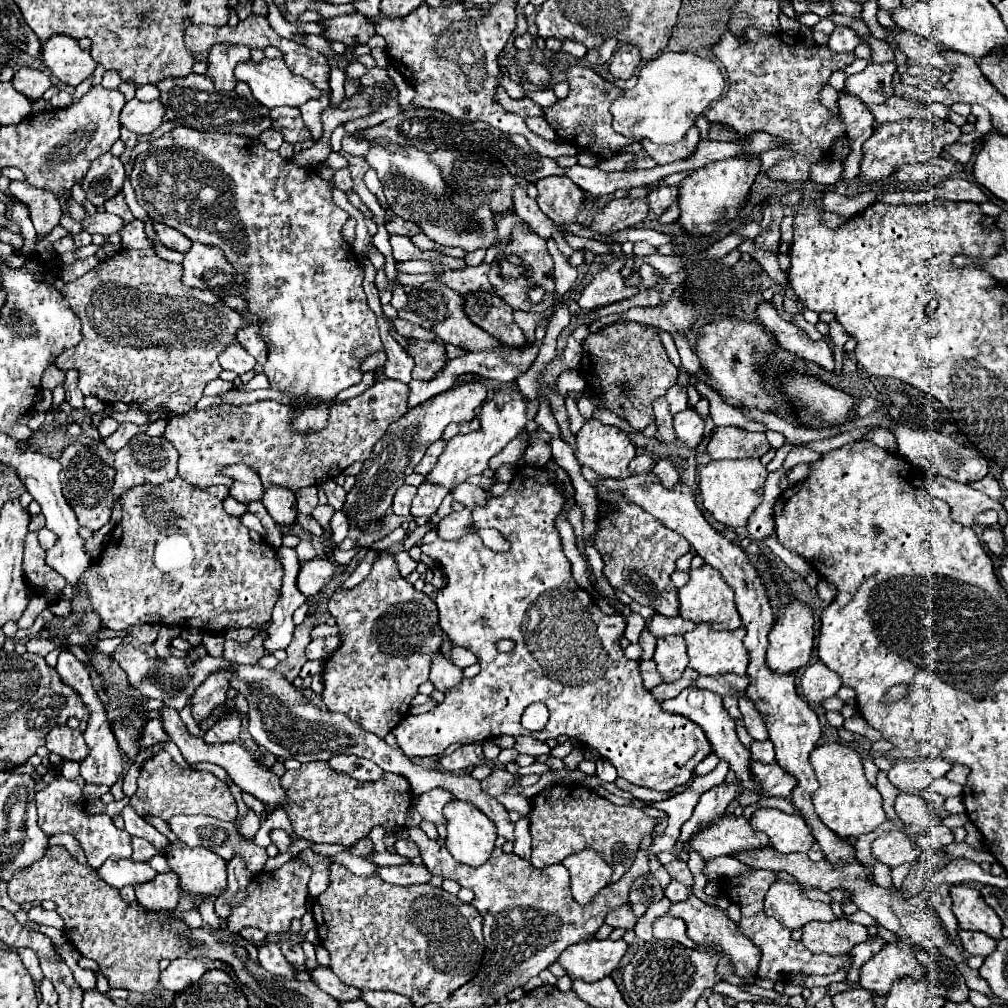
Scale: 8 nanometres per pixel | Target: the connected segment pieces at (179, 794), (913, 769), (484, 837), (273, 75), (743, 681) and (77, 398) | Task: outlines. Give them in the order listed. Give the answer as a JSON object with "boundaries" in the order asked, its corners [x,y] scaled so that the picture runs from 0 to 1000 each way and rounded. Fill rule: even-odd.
{"boundaries":[[[[160,745],[158,749],[142,757],[138,769],[138,783],[130,791],[130,799],[138,809],[148,807],[164,814],[168,814],[174,809],[207,809],[213,813],[229,814],[235,809],[235,797],[225,777],[217,775],[211,767],[176,759],[166,745]]],[[[934,751],[910,753],[910,755],[890,755],[882,763],[882,775],[896,787],[910,787],[922,781],[928,773],[938,771],[943,757]]],[[[453,793],[443,797],[441,811],[445,824],[441,840],[447,844],[447,848],[451,848],[451,852],[457,856],[467,858],[483,854],[493,832],[491,816],[469,797]]],[[[249,59],[243,63],[235,63],[237,66],[233,66],[233,78],[241,80],[247,84],[251,96],[261,102],[263,106],[271,108],[277,104],[287,104],[287,106],[299,106],[305,98],[316,96],[316,90],[313,90],[313,86],[309,86],[309,80],[289,72],[281,59],[261,59],[259,63],[251,63]]],[[[721,668],[721,670],[713,670],[713,672],[705,672],[705,670],[693,670],[686,682],[693,682],[693,684],[703,684],[715,691],[719,691],[723,686],[733,686],[735,691],[739,689],[741,684],[741,672],[737,670],[729,670],[729,668]]],[[[68,368],[64,374],[64,398],[68,398],[74,406],[82,404],[82,390],[76,384],[76,372],[74,368]]]]}

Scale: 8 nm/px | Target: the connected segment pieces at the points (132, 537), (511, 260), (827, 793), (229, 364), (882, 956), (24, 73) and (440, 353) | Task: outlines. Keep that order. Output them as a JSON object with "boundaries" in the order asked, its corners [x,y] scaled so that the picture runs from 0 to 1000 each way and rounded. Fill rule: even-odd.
{"boundaries":[[[[178,473],[160,481],[142,479],[122,491],[122,515],[110,529],[98,561],[88,563],[86,570],[82,570],[82,582],[106,624],[120,626],[130,618],[158,618],[223,628],[227,624],[259,622],[269,614],[271,602],[279,592],[281,561],[269,541],[261,537],[253,541],[239,515],[221,505],[225,491],[227,485],[221,481],[195,485]]],[[[515,225],[507,229],[507,241],[493,253],[485,267],[485,279],[495,297],[499,297],[511,309],[539,311],[549,303],[551,275],[549,257],[543,249],[543,239],[531,231],[519,231]]],[[[816,737],[805,745],[803,753],[813,775],[813,783],[805,789],[809,807],[824,824],[828,824],[828,828],[834,832],[852,830],[868,824],[878,814],[874,787],[858,773],[856,757],[850,745],[836,737]]],[[[229,340],[225,342],[225,346],[221,346],[215,354],[217,362],[225,368],[233,368],[235,372],[241,372],[245,368],[249,368],[253,364],[253,356],[237,342],[237,340]]],[[[880,936],[870,947],[856,955],[852,977],[856,981],[878,987],[892,967],[916,967],[916,957],[910,953],[904,939]]],[[[21,66],[15,72],[11,82],[19,92],[27,94],[27,98],[31,98],[31,100],[41,98],[43,92],[53,84],[45,72],[41,72],[39,68],[31,68],[31,66]]],[[[408,336],[402,342],[402,348],[410,354],[412,366],[410,366],[410,376],[416,378],[428,378],[434,374],[436,368],[443,364],[443,346],[439,340],[424,340],[424,338],[414,338]]]]}

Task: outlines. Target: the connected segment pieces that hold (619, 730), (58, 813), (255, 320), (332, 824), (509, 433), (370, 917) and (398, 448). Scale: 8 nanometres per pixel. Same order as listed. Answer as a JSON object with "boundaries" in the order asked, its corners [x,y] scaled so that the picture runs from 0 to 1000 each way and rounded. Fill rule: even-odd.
{"boundaries":[[[[515,461],[513,467],[511,467],[511,471],[509,471],[509,477],[505,479],[505,485],[503,485],[499,491],[491,493],[491,491],[487,491],[485,485],[481,485],[481,489],[483,489],[483,499],[481,499],[481,503],[469,505],[469,525],[471,525],[469,529],[463,529],[461,533],[457,533],[457,535],[453,535],[453,537],[439,537],[439,535],[434,535],[432,539],[426,539],[426,541],[420,541],[420,543],[418,543],[418,547],[420,547],[422,551],[426,551],[428,555],[432,555],[432,557],[439,563],[439,566],[441,566],[441,570],[443,570],[443,574],[445,574],[443,582],[438,584],[438,586],[434,588],[434,592],[432,592],[434,606],[436,606],[436,622],[438,622],[439,628],[447,634],[447,638],[449,638],[451,642],[461,642],[461,644],[465,644],[467,648],[471,648],[473,658],[477,660],[477,668],[471,670],[469,674],[459,674],[455,680],[451,680],[451,682],[447,682],[445,686],[441,686],[441,693],[439,693],[438,697],[434,697],[434,701],[432,701],[430,705],[420,707],[420,709],[404,709],[404,711],[388,725],[388,727],[392,729],[392,733],[394,733],[396,743],[398,743],[406,753],[410,753],[410,751],[436,751],[436,749],[439,749],[441,743],[443,743],[445,739],[449,739],[449,737],[473,737],[473,735],[481,735],[481,733],[491,733],[491,731],[495,731],[495,729],[507,729],[507,731],[525,729],[525,731],[535,733],[535,735],[543,735],[543,733],[547,733],[547,731],[551,733],[551,731],[555,731],[555,729],[563,729],[564,733],[572,733],[572,735],[576,735],[578,739],[592,743],[594,751],[602,753],[602,755],[612,763],[614,771],[618,771],[620,775],[624,775],[624,777],[628,777],[628,779],[642,781],[642,783],[650,783],[650,785],[666,785],[666,783],[670,783],[670,781],[676,781],[676,779],[684,777],[686,771],[688,771],[688,763],[707,745],[707,741],[705,741],[705,737],[701,735],[697,723],[693,723],[689,717],[686,717],[686,713],[682,713],[682,711],[678,711],[678,709],[662,707],[662,705],[656,701],[656,697],[638,682],[638,674],[636,674],[636,670],[634,670],[634,656],[622,654],[620,648],[618,648],[618,644],[616,644],[616,640],[614,640],[614,632],[616,632],[618,626],[620,626],[620,614],[618,614],[616,610],[600,610],[600,608],[590,600],[590,596],[584,592],[584,588],[578,586],[578,584],[568,576],[568,572],[566,572],[566,559],[564,559],[564,555],[563,555],[561,549],[559,549],[557,533],[555,533],[555,527],[551,525],[551,515],[553,515],[553,511],[555,511],[555,507],[557,507],[557,503],[559,503],[559,499],[561,499],[561,491],[557,489],[555,481],[551,481],[551,479],[547,477],[547,471],[545,471],[539,463]],[[481,523],[493,525],[493,527],[507,539],[505,549],[491,549],[491,547],[487,547],[485,543],[479,541],[477,533],[473,531],[473,525],[481,525]],[[495,634],[507,634],[507,636],[511,636],[511,644],[505,646],[505,648],[493,646],[491,638],[493,638]],[[531,695],[537,695],[537,697],[543,699],[543,703],[545,703],[545,717],[541,719],[539,725],[527,727],[527,725],[523,725],[523,723],[517,721],[517,707],[519,707],[527,697],[531,697]]],[[[55,771],[43,785],[35,789],[37,795],[37,807],[39,807],[39,820],[43,822],[45,828],[55,828],[55,826],[70,826],[82,840],[86,854],[90,860],[98,862],[104,852],[120,852],[130,848],[130,828],[126,824],[118,824],[110,811],[106,809],[88,809],[80,801],[84,797],[82,793],[82,781],[84,773],[76,771],[72,775],[64,771]]],[[[174,126],[168,132],[164,132],[162,136],[150,140],[148,148],[144,152],[136,154],[132,170],[128,174],[128,180],[134,188],[136,201],[144,207],[144,211],[148,213],[150,219],[164,221],[164,223],[180,229],[189,239],[199,239],[199,241],[217,245],[221,249],[223,257],[233,265],[233,269],[243,275],[245,285],[239,289],[239,295],[245,299],[245,311],[249,311],[249,313],[245,313],[245,320],[257,324],[257,332],[261,334],[261,338],[265,340],[265,346],[267,346],[265,360],[261,362],[265,376],[269,378],[271,384],[275,384],[279,388],[287,388],[297,394],[307,392],[307,394],[318,396],[316,400],[301,400],[301,398],[291,400],[295,404],[291,424],[293,424],[293,428],[299,428],[299,430],[320,426],[324,420],[324,404],[326,404],[328,396],[332,396],[338,386],[344,386],[358,378],[360,372],[356,368],[356,362],[364,352],[380,348],[380,340],[376,336],[376,326],[374,326],[374,314],[364,305],[364,295],[360,291],[360,267],[358,267],[348,243],[342,241],[342,237],[338,235],[338,225],[346,217],[346,213],[330,201],[326,184],[311,168],[303,168],[303,166],[297,166],[295,162],[291,162],[289,158],[281,158],[277,154],[277,150],[267,150],[257,138],[251,138],[245,134],[233,134],[233,132],[199,132],[199,130],[188,128],[188,126]]],[[[324,755],[301,757],[295,765],[283,765],[277,777],[285,787],[281,805],[291,824],[311,836],[352,838],[374,818],[384,826],[396,826],[402,822],[402,813],[410,797],[408,779],[400,769],[380,767],[374,775],[354,775],[332,765]]],[[[497,386],[493,388],[481,402],[479,402],[479,422],[471,430],[453,432],[447,438],[443,438],[441,447],[436,453],[436,459],[424,471],[424,477],[443,483],[445,487],[451,485],[455,479],[459,479],[467,471],[477,471],[485,463],[485,455],[493,451],[507,436],[515,432],[515,428],[521,426],[521,422],[531,416],[535,408],[535,398],[525,398],[515,386]]],[[[328,858],[328,878],[311,894],[311,910],[318,938],[328,947],[328,963],[348,979],[390,983],[408,991],[410,999],[424,995],[439,995],[445,987],[467,973],[477,957],[481,945],[481,932],[477,924],[477,908],[469,898],[455,894],[438,880],[386,878],[376,868],[354,870],[344,860]]],[[[477,378],[457,380],[438,392],[424,396],[422,400],[418,400],[414,404],[408,404],[398,416],[388,420],[388,424],[384,426],[384,432],[380,432],[376,436],[376,439],[372,441],[372,445],[368,449],[368,455],[364,455],[364,459],[360,459],[358,469],[352,473],[354,475],[352,483],[344,489],[340,507],[346,511],[348,523],[358,523],[360,519],[366,519],[370,515],[380,515],[384,511],[384,505],[390,499],[394,485],[400,481],[402,473],[410,469],[412,461],[422,451],[424,443],[439,432],[439,428],[445,420],[457,420],[459,416],[461,418],[471,416],[477,408],[481,394],[483,394],[481,380],[477,380]]]]}

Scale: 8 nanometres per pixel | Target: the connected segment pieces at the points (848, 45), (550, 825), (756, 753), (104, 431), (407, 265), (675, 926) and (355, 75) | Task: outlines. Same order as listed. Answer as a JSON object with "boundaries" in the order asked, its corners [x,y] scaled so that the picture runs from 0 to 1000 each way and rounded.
{"boundaries":[[[[836,25],[836,27],[828,27],[820,45],[828,49],[828,53],[840,53],[846,51],[852,43],[858,43],[856,37],[852,37],[848,31],[842,31],[842,27]]],[[[574,777],[563,781],[551,779],[541,783],[529,793],[527,803],[527,830],[529,830],[529,848],[527,858],[541,860],[557,856],[563,848],[588,840],[596,846],[600,856],[608,862],[606,876],[612,876],[618,866],[624,864],[630,844],[640,828],[646,828],[650,822],[650,813],[642,811],[632,801],[612,801],[604,793],[594,791]]],[[[747,735],[745,737],[745,751],[753,753],[757,757],[767,757],[769,755],[769,743],[765,735]]],[[[104,414],[104,416],[100,416],[100,420],[98,420],[96,428],[98,428],[98,432],[104,436],[104,434],[108,434],[110,430],[114,430],[114,426],[116,426],[116,424],[118,424],[118,420],[116,420],[114,416]]],[[[406,258],[401,260],[393,260],[393,265],[406,272],[422,272],[432,270],[432,265],[426,259]]],[[[666,908],[652,910],[650,916],[648,916],[648,926],[650,926],[650,932],[674,934],[674,936],[678,936],[680,939],[685,941],[689,941],[691,939],[691,938],[680,928],[678,912],[672,912],[672,910],[666,910]]],[[[348,61],[348,63],[342,66],[342,76],[344,76],[344,78],[358,78],[358,76],[362,74],[362,70],[364,70],[364,66],[362,66],[360,63]]]]}

